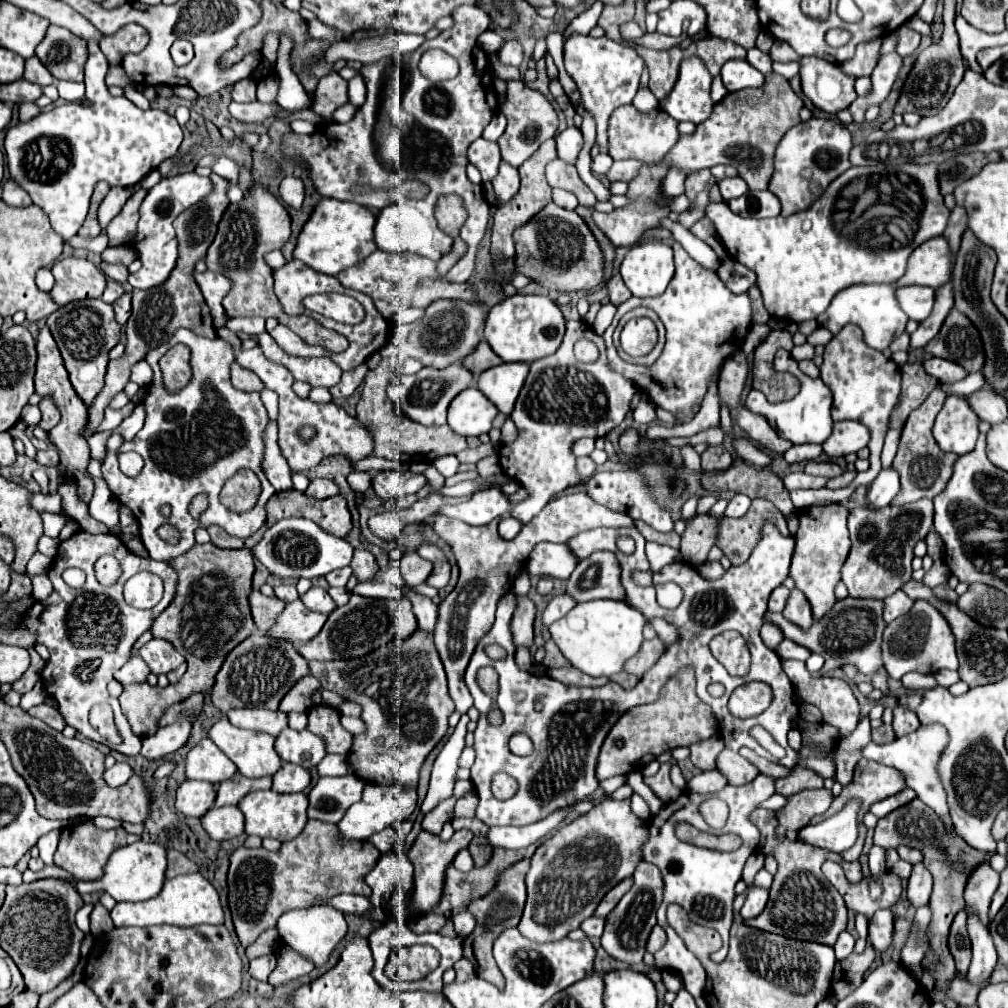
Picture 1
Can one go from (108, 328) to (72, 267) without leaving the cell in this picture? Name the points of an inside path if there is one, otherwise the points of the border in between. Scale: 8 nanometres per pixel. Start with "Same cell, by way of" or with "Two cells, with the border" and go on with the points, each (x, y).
Two cells, with the border (59, 306), (63, 307), (64, 305), (73, 302), (100, 298)

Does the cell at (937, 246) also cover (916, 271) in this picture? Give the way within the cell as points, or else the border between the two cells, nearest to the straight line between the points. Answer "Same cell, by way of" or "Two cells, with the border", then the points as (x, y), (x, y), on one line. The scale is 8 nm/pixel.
Same cell, by way of (930, 261)

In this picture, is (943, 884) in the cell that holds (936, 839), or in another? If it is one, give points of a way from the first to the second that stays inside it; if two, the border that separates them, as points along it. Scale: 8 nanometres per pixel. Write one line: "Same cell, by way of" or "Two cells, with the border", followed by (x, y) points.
Same cell, by way of (944, 862)

